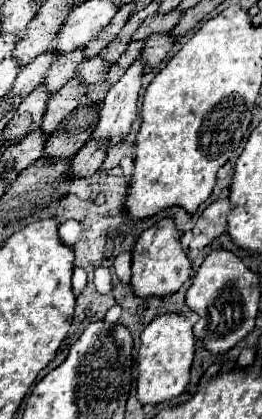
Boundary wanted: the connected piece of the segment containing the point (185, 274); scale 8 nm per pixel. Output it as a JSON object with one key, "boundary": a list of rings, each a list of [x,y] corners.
{"boundary":[[[162,219],[140,235],[132,253],[132,291],[136,297],[162,297],[176,293],[190,279],[192,263],[180,245],[180,233],[172,219]]]}

